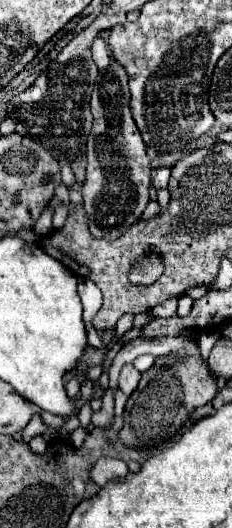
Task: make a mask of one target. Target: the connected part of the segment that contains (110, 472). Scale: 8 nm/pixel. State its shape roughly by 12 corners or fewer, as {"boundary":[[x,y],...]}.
{"boundary":[[100,458],[90,480],[102,488],[112,478],[128,474],[126,462]]}

